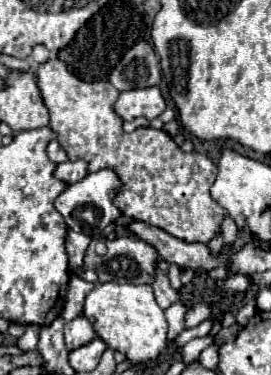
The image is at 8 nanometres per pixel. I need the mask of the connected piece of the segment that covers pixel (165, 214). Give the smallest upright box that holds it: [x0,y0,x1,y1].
[34,55,224,243]

